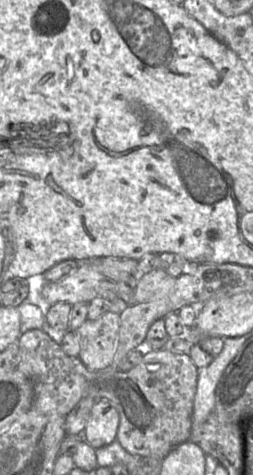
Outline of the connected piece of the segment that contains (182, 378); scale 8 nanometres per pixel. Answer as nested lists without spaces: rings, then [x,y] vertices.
[[[158,319],[151,324],[145,341],[140,345],[151,351],[143,355],[138,365],[128,371],[119,370],[116,366],[93,371],[78,357],[68,356],[60,343],[54,341],[43,329],[32,329],[22,333],[16,342],[19,348],[17,370],[33,383],[33,407],[35,410],[44,414],[66,416],[84,397],[108,400],[119,413],[116,440],[122,447],[129,453],[143,458],[164,459],[175,447],[190,439],[199,368],[188,354],[176,354],[166,348],[151,349],[150,341],[155,338],[168,338],[163,319]]]

